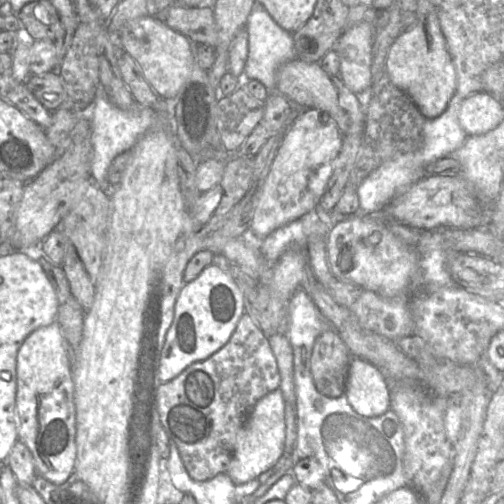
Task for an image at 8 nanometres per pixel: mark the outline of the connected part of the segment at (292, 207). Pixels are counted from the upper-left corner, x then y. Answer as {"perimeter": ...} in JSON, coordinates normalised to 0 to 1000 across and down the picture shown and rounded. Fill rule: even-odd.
{"perimeter":[[[603,216],[567,262],[504,395],[494,454],[524,474],[544,456],[625,417],[657,353],[665,319],[675,304],[681,266],[665,240],[629,216]]]}

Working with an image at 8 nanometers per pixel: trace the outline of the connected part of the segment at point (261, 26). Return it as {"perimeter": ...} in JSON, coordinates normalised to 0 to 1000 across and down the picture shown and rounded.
{"perimeter":[[[506,8],[488,48],[492,67],[492,109],[482,141],[482,159],[516,161],[534,181],[546,181],[552,137],[587,115],[581,67],[558,56],[530,20]]]}

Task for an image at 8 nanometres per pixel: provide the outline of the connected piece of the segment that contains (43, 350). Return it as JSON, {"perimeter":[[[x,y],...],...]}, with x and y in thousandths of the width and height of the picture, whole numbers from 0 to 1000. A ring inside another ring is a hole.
{"perimeter":[[[113,637],[50,671],[34,698],[32,746],[36,873],[62,897],[73,940],[123,960],[147,937],[151,813],[141,724]]]}

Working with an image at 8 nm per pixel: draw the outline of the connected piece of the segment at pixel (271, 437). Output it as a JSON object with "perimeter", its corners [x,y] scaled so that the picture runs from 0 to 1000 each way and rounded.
{"perimeter":[[[546,772],[516,792],[494,815],[474,851],[458,915],[448,940],[464,960],[484,960],[542,927],[558,907],[565,881],[565,794],[558,774]]]}

